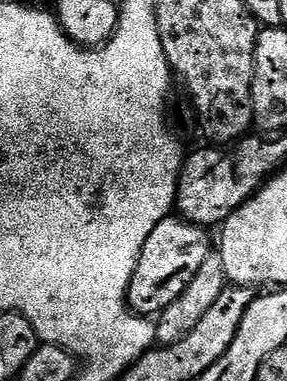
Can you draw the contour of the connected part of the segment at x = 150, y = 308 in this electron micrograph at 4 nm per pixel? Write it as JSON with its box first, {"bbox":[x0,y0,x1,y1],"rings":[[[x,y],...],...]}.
{"bbox":[127,215,211,318],"rings":[[[170,215],[163,218],[151,235],[147,235],[147,243],[143,243],[127,298],[130,309],[138,317],[156,318],[187,289],[187,283],[191,283],[195,271],[199,271],[203,259],[211,252],[209,237],[205,233],[208,232],[202,226],[184,221],[179,215]]]}

